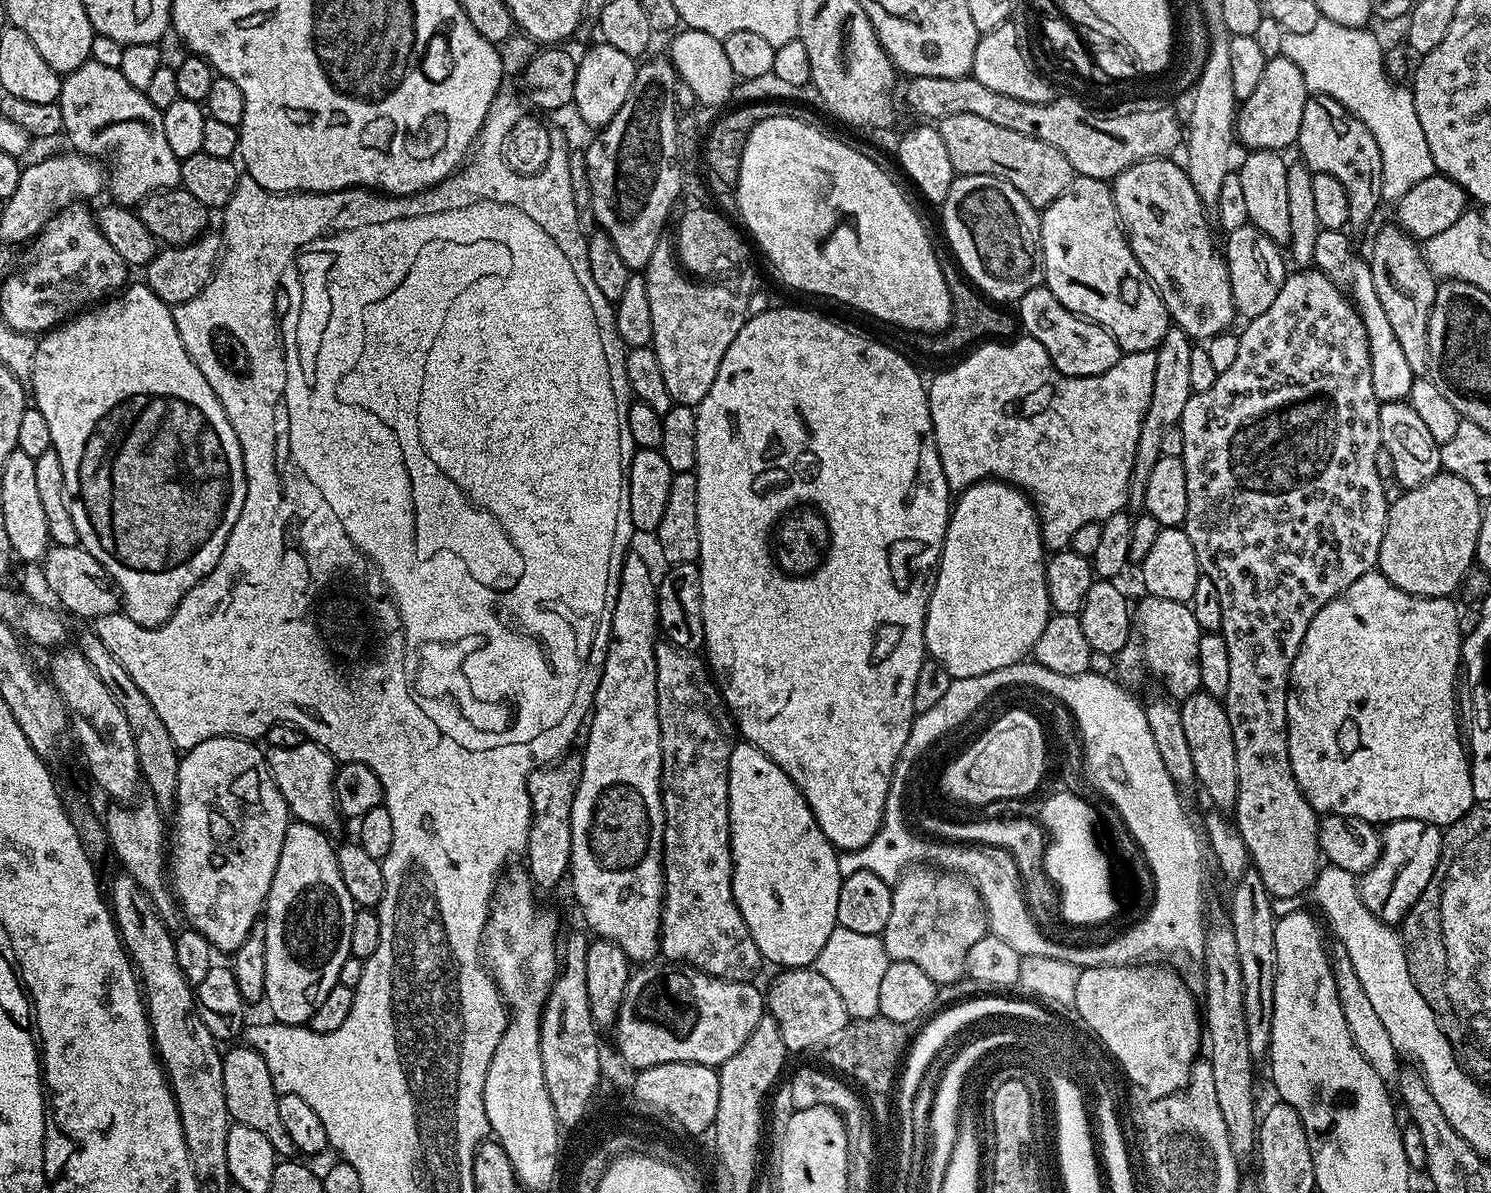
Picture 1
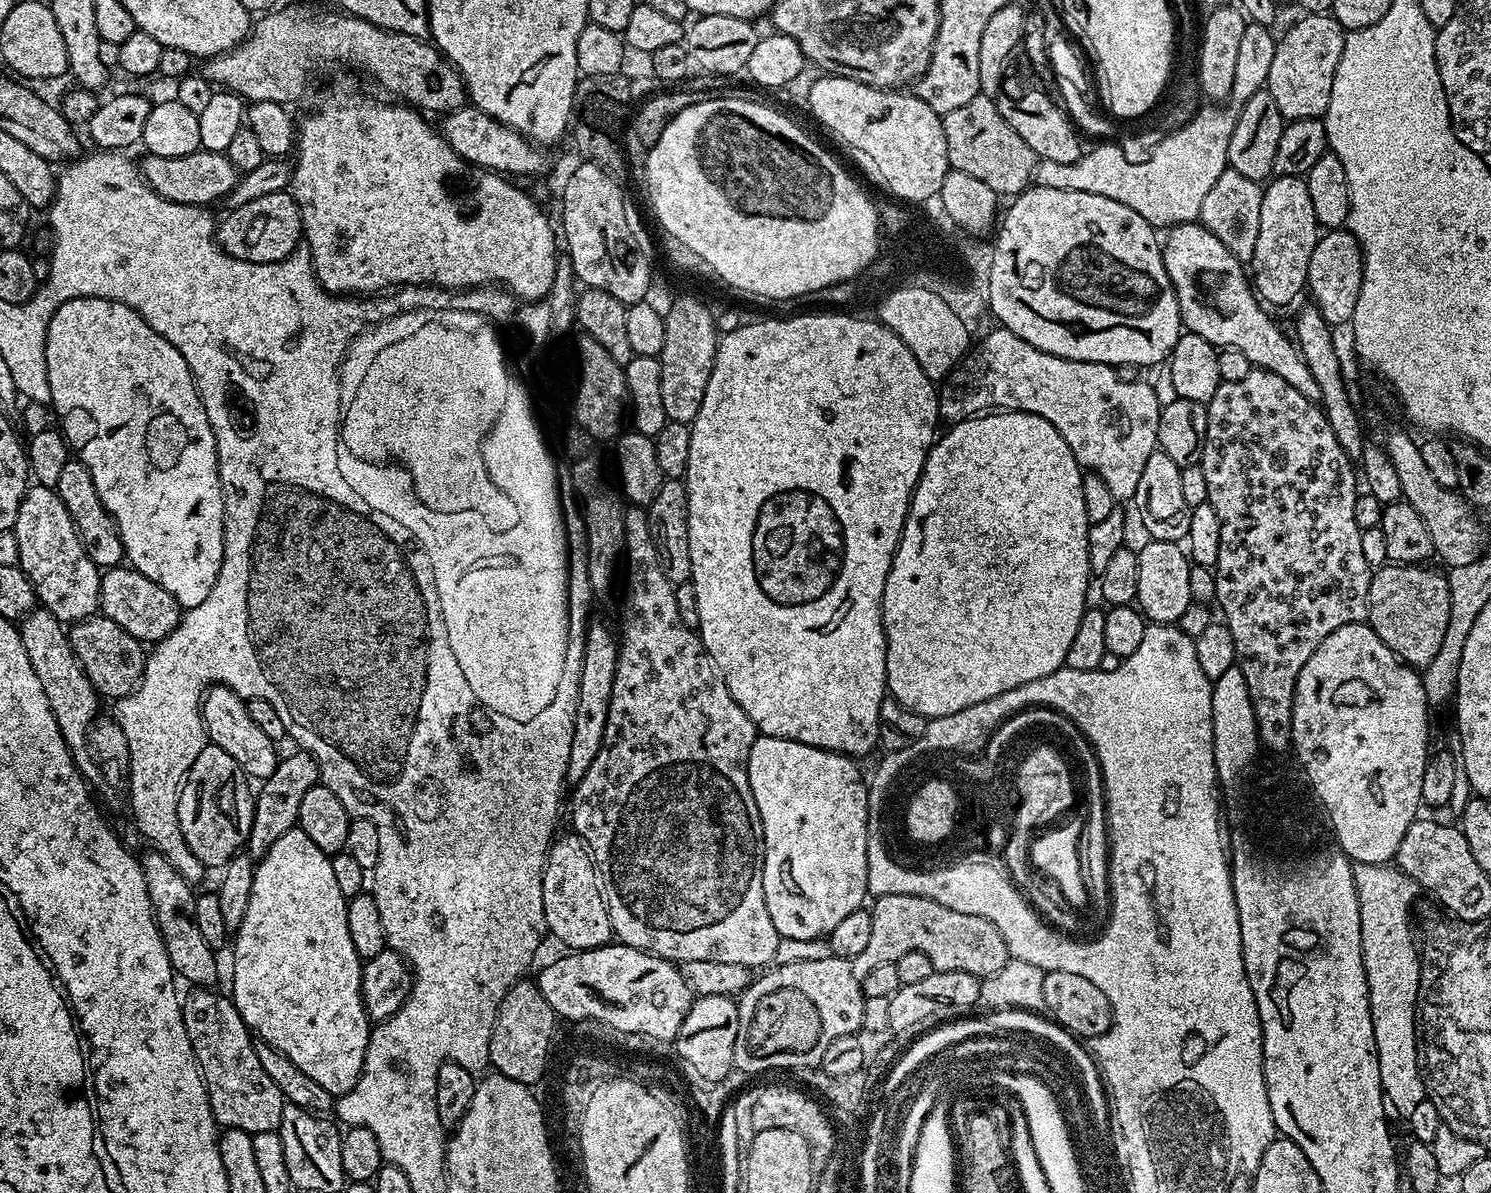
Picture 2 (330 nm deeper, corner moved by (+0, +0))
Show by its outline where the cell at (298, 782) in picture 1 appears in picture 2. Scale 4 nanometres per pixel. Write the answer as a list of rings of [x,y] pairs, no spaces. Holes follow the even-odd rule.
[[[224,684],[209,688],[202,697],[200,712],[204,716],[205,737],[222,750],[226,750],[226,754],[230,754],[230,758],[238,762],[245,776],[253,781],[263,782],[274,774],[278,761],[277,745],[270,738],[266,738],[266,734],[254,722],[254,718],[250,718],[246,702],[237,692]]]

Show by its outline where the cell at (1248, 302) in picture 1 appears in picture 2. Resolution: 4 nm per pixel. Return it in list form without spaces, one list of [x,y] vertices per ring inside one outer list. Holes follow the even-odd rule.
[[[1304,176],[1269,179],[1263,194],[1258,242],[1250,261],[1250,283],[1265,305],[1288,304],[1300,291],[1305,291],[1310,256],[1322,232],[1314,218],[1314,206],[1310,203],[1310,190]]]

